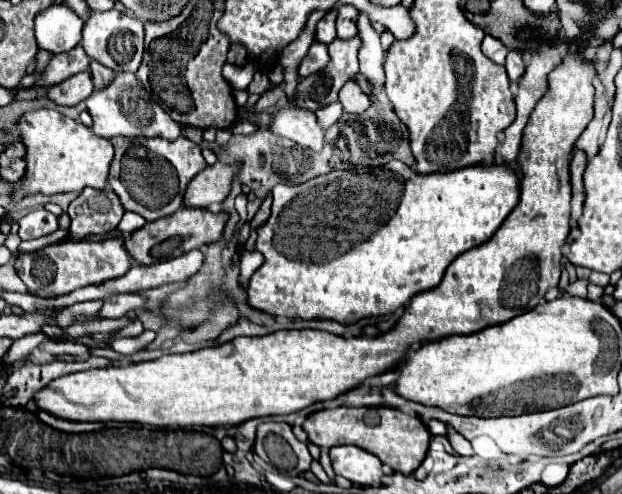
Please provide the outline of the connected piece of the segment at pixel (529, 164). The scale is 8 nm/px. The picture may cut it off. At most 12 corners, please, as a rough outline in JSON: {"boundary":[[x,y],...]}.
{"boundary":[[567,55],[523,131],[521,199],[377,337],[275,331],[35,395],[71,421],[301,411],[545,301],[597,71]]}

